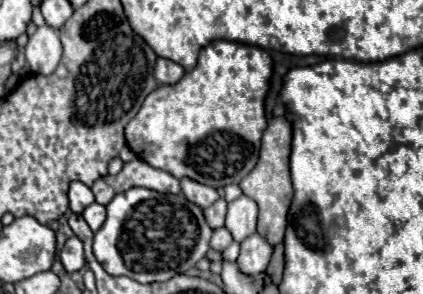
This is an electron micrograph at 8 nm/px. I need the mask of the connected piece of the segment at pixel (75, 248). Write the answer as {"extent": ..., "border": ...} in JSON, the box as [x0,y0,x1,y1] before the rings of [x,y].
{"extent":[60,235,86,273],"border":[[[74,235],[66,241],[64,249],[60,251],[60,261],[68,273],[76,273],[86,267],[86,257],[84,257],[84,243]]]}

